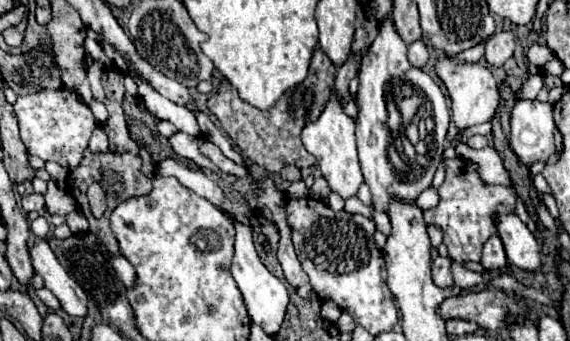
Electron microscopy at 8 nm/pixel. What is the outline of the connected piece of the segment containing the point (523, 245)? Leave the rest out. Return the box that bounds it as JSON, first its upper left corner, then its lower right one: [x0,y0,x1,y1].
[497,215,541,271]

